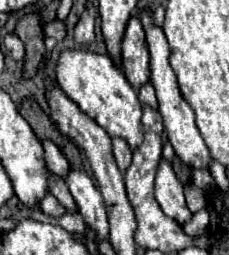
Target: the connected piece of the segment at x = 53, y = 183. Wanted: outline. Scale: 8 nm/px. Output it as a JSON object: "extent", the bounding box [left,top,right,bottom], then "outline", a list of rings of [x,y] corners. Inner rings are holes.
{"extent":[50,175,78,215],"outline":[[[52,175],[52,179],[50,179],[50,191],[52,191],[52,195],[64,205],[66,213],[70,213],[70,215],[78,213],[78,211],[76,211],[76,203],[74,203],[74,199],[72,199],[72,195],[70,195],[66,183],[64,183],[60,177]]]}

